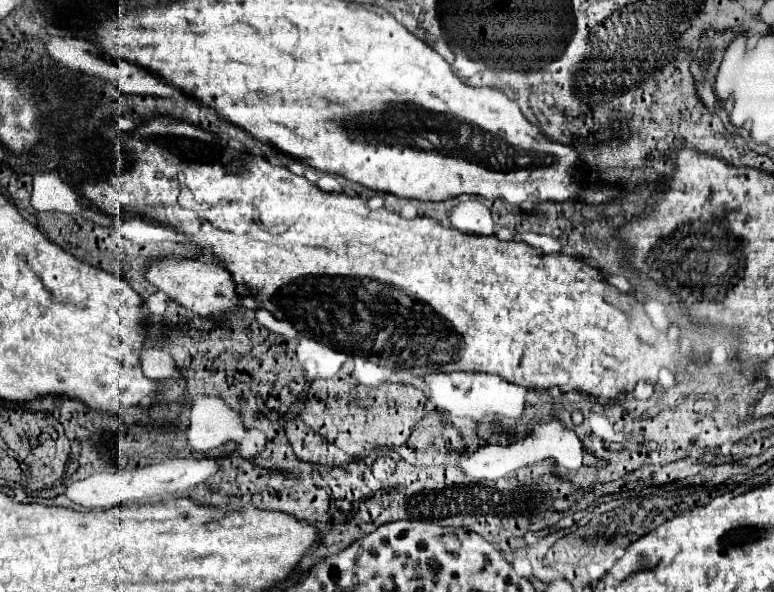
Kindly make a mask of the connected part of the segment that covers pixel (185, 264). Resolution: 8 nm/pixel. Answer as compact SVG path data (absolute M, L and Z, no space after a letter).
M158 258L152 260L148 270L144 272L144 278L156 286L160 292L164 292L170 300L178 302L180 306L200 314L210 316L216 312L230 312L238 306L240 296L234 290L234 280L230 272L212 260L200 260L200 258Z

